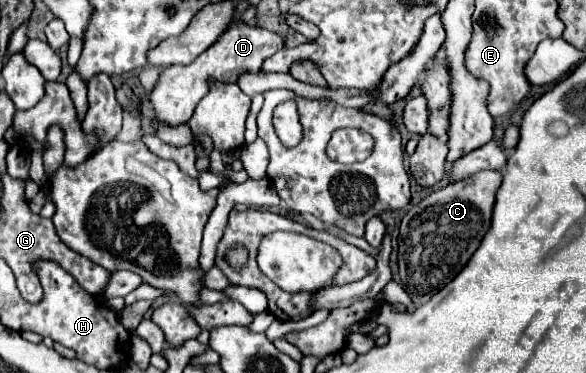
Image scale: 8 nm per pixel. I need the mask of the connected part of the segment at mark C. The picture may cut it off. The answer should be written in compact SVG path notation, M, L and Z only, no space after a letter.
M482 170L432 192L404 214L398 236L398 266L402 286L410 294L412 302L428 302L464 268L470 256L478 250L484 234L490 228L500 182L500 172Z

